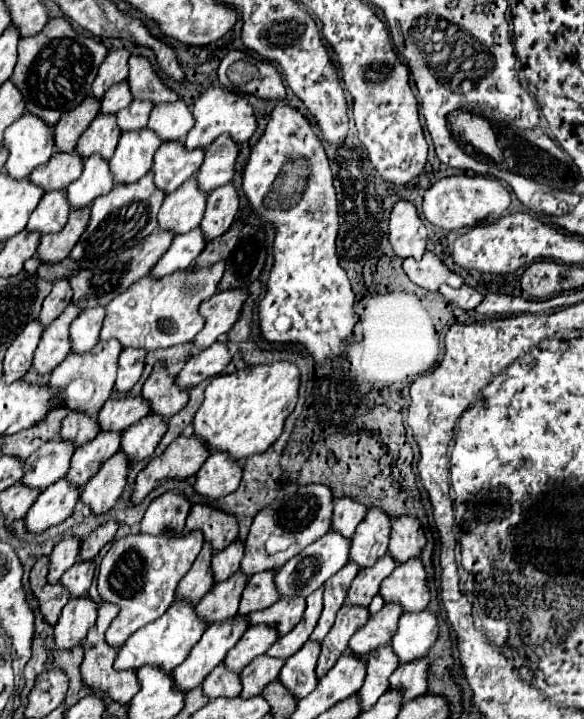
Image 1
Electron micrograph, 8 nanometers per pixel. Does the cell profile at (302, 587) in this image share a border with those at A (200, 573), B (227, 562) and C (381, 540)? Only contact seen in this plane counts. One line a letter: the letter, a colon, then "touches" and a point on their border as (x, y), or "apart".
A: apart
B: apart
C: touches (348, 551)

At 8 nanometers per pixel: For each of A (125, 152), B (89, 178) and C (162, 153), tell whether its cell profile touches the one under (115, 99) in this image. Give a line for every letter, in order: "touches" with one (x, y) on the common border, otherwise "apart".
A: apart
B: apart
C: apart

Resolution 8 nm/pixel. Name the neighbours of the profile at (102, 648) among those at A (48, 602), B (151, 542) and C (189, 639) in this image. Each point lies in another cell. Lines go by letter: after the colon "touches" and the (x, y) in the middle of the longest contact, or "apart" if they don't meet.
A: apart
B: touches (110, 623)
C: touches (120, 670)

